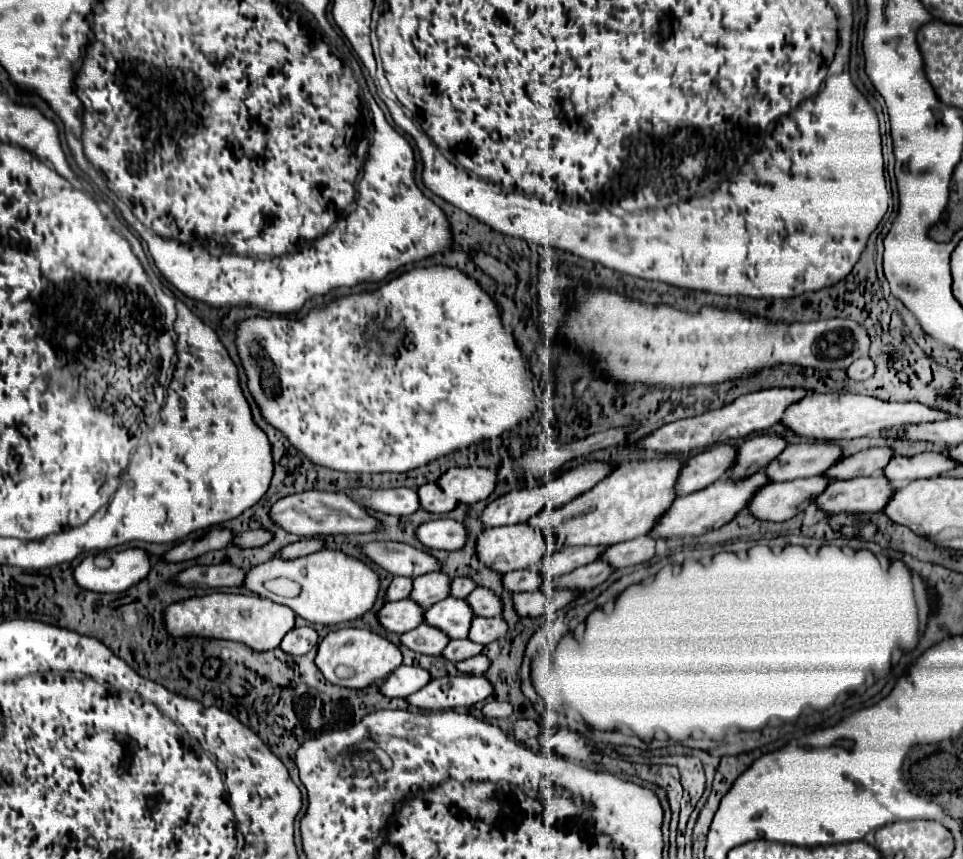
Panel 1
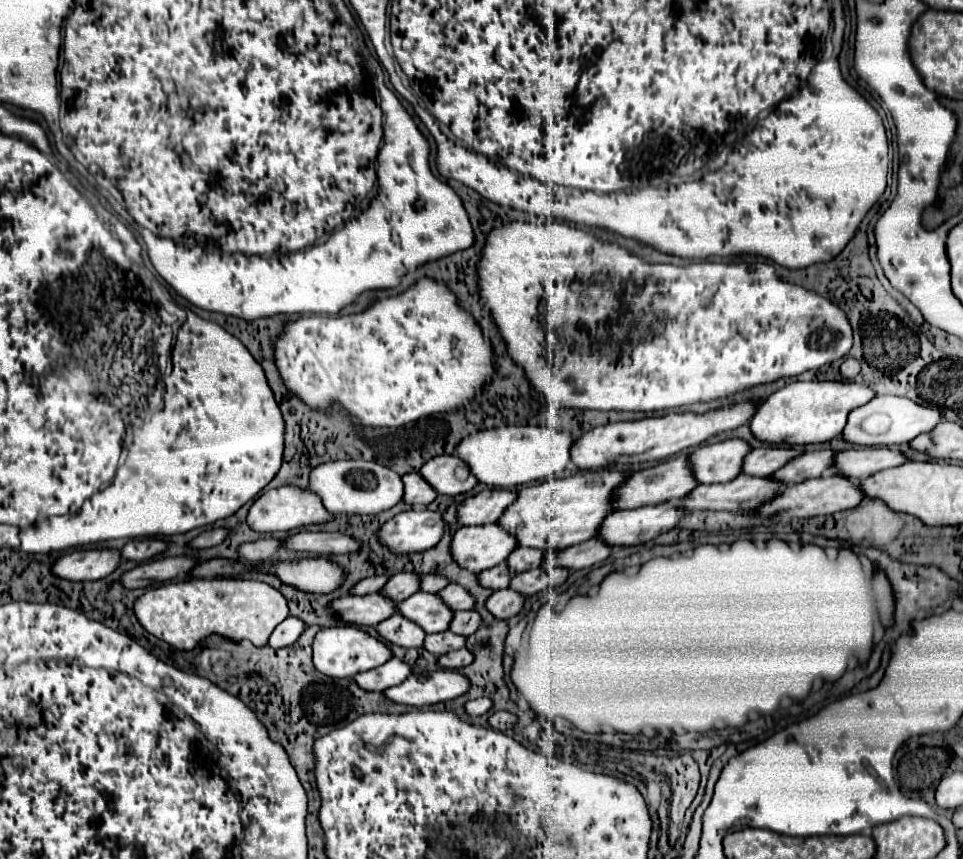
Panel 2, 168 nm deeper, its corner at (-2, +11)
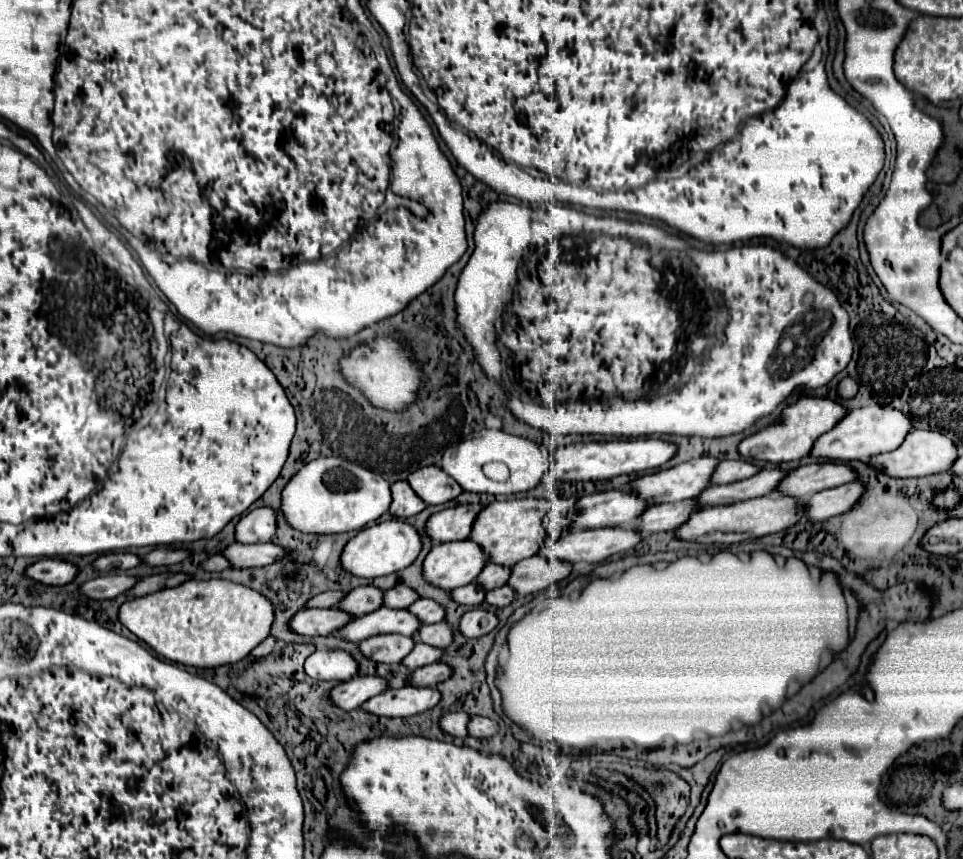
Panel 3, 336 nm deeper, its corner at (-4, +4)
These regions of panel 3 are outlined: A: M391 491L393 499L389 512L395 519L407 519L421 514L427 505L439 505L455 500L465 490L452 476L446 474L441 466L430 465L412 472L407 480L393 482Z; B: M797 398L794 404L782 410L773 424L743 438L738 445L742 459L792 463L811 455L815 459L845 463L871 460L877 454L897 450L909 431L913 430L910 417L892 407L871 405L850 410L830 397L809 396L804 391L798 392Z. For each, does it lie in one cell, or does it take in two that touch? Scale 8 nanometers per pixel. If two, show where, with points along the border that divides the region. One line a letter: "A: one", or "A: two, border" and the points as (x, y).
A: two, border (407, 480), (408, 485), (426, 505)
B: two, border (850, 410), (815, 440), (810, 452), (811, 454)

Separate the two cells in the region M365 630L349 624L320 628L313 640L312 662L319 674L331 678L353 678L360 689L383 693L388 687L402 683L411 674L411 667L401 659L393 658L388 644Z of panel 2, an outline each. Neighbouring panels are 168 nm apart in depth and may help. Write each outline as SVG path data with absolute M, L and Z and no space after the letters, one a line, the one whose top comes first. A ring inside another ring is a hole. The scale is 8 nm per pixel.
M340 624L335 627L321 629L314 636L312 645L312 662L319 674L331 678L353 678L353 675L370 671L383 665L388 659L393 658L388 644L381 638L366 633L366 629L349 624Z
M390 658L370 671L353 675L353 680L364 691L383 693L388 687L399 685L411 674L411 667L398 658Z

